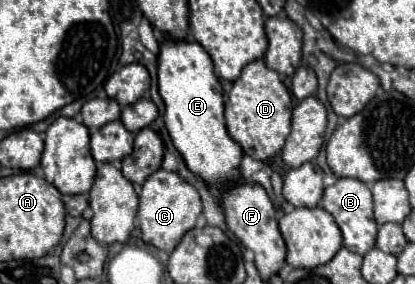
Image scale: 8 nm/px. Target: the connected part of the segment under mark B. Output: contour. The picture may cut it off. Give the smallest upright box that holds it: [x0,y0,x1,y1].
[319,178,377,256]

